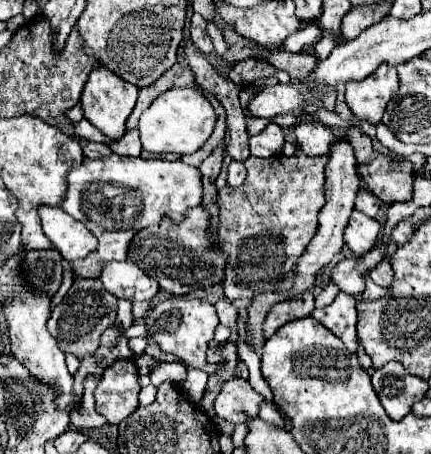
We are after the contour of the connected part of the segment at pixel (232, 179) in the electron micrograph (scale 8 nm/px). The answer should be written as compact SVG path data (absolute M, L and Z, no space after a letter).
M231 161L229 163L227 183L233 185L233 187L237 187L237 185L243 183L243 179L245 179L245 165L243 165L243 161Z

